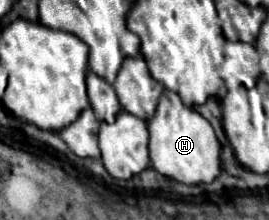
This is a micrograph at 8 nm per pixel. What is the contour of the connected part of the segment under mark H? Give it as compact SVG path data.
M163 91L155 115L147 121L149 127L149 157L151 167L179 183L197 185L211 183L221 173L221 145L211 123L195 109L183 105L175 91Z

